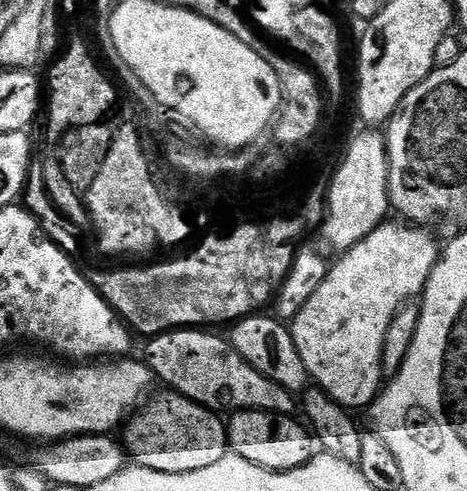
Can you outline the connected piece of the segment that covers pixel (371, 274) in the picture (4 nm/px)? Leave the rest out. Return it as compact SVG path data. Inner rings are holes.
M386 223L379 226L354 249L340 254L336 258L337 262L332 262L323 283L319 283L319 291L315 291L311 299L307 299L303 311L299 311L299 315L291 322L295 347L316 388L350 411L361 408L364 410L377 400L377 395L383 388L381 356L387 327L391 327L391 319L395 319L402 305L410 304L425 292L427 279L439 260L439 245L437 249L433 242L436 240L426 230L408 223L397 224L401 225Z

